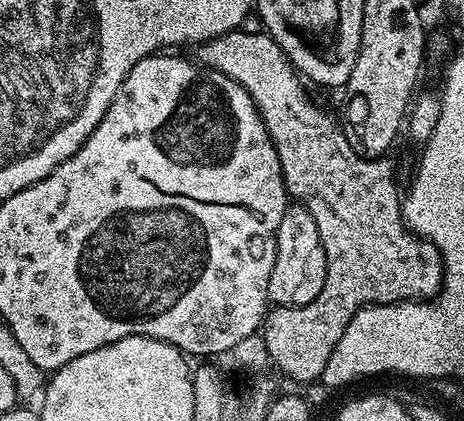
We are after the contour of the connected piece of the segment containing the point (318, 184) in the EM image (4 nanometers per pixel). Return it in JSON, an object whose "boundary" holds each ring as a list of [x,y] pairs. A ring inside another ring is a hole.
{"boundary":[[[240,29],[230,31],[216,39],[210,39],[204,43],[198,44],[194,48],[193,55],[196,60],[204,67],[212,67],[214,71],[225,73],[225,77],[235,79],[249,93],[249,97],[253,97],[255,107],[259,110],[261,121],[267,130],[267,136],[273,141],[273,145],[277,149],[277,157],[281,161],[281,173],[283,174],[283,186],[286,187],[288,196],[292,200],[298,201],[302,206],[309,209],[309,213],[313,213],[313,221],[317,221],[317,233],[321,233],[321,245],[325,249],[325,257],[327,258],[327,272],[325,273],[325,285],[321,285],[321,293],[317,293],[317,297],[313,301],[309,301],[309,305],[301,305],[300,307],[276,307],[272,306],[268,310],[261,328],[261,336],[265,343],[266,358],[276,363],[289,378],[295,383],[311,383],[320,378],[325,369],[325,365],[329,361],[329,357],[333,353],[333,349],[337,349],[337,341],[341,341],[341,333],[345,333],[345,329],[349,325],[349,321],[353,321],[353,317],[363,307],[369,307],[376,303],[413,303],[416,301],[430,301],[439,293],[440,287],[443,285],[443,258],[441,253],[427,239],[421,239],[414,231],[408,227],[403,219],[403,204],[401,202],[401,191],[395,188],[395,167],[390,163],[390,158],[382,159],[366,159],[361,157],[351,148],[349,141],[345,137],[340,120],[335,119],[323,107],[318,107],[313,100],[307,96],[308,88],[305,86],[304,80],[301,78],[294,65],[287,60],[287,54],[280,49],[277,41],[273,41],[271,36],[262,30],[247,31],[248,29]]]}

